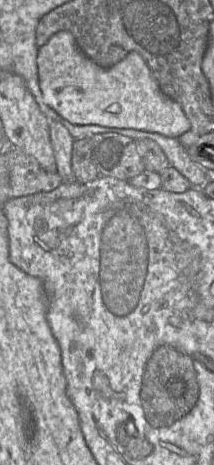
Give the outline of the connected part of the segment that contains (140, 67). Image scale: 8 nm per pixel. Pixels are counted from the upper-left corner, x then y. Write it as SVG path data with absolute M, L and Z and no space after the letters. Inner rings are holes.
M59 31L39 48L37 67L44 102L71 124L136 129L171 138L179 138L191 129L191 123L181 106L160 90L145 60L138 52L132 51L114 66L103 68L80 51L72 33Z

